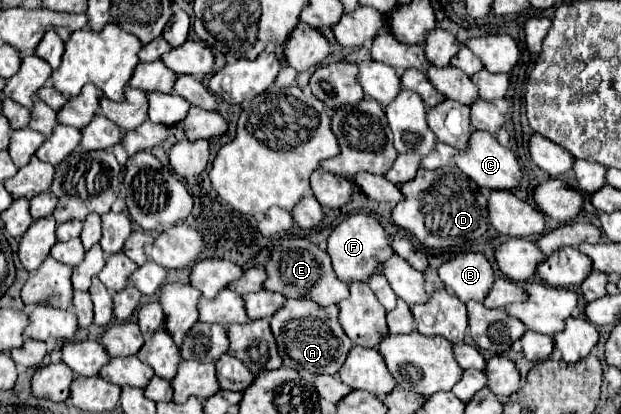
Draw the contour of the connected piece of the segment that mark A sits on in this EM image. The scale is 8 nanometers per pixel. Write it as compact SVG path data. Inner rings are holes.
M288 299L284 309L280 309L272 317L272 333L278 341L280 357L286 367L300 371L304 377L308 375L338 375L346 355L354 347L350 337L344 333L338 321L338 305L330 305L328 309L318 307L314 301L304 299Z

